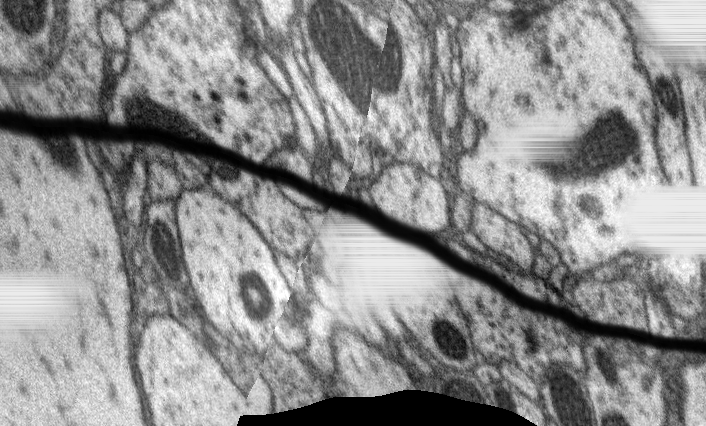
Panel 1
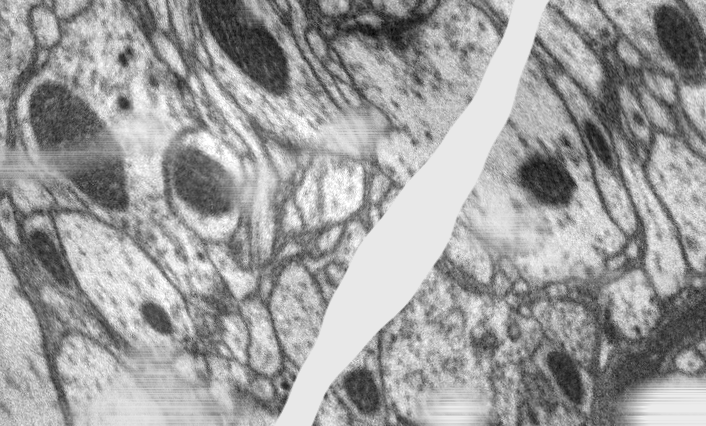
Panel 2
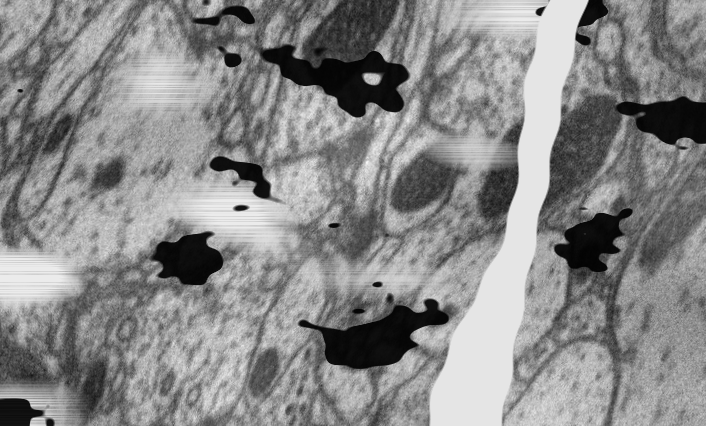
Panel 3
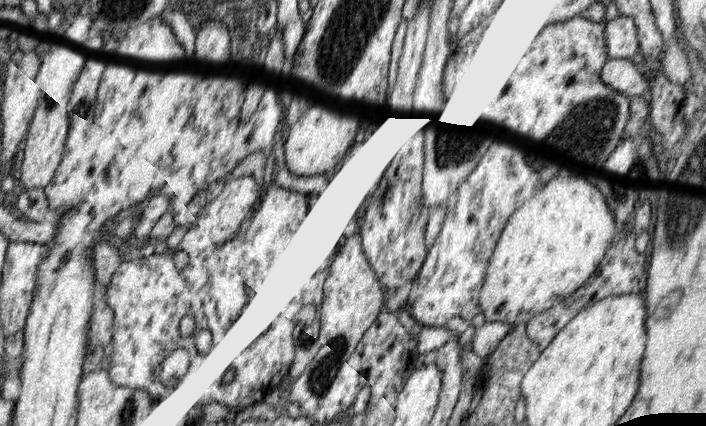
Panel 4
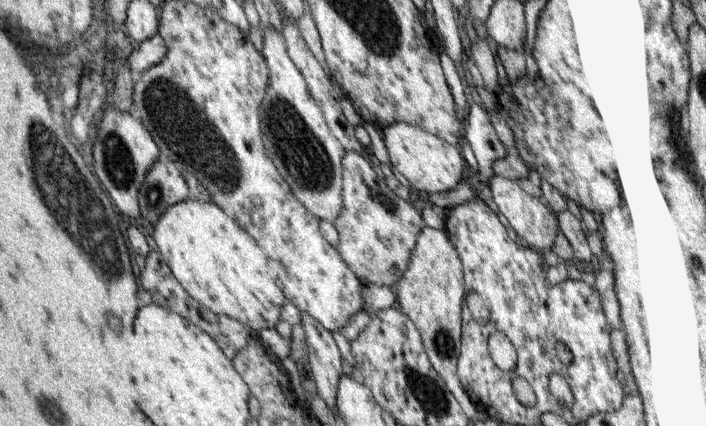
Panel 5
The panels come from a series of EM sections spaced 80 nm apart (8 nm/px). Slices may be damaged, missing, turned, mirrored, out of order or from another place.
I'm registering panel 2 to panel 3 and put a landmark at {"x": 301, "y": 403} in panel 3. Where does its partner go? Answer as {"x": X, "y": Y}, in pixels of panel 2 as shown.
{"x": 281, "y": 395}

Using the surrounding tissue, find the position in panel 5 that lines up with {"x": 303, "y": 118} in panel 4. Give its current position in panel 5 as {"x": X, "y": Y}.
{"x": 447, "y": 146}

